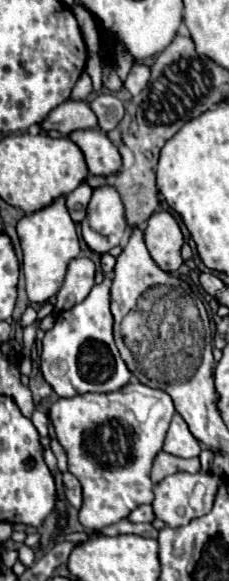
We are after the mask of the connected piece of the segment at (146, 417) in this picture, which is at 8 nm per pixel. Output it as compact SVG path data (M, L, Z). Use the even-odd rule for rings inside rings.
M131 380L117 392L81 394L53 402L49 416L55 426L55 436L67 454L67 470L83 488L79 522L85 528L105 528L123 520L133 508L153 502L149 472L153 458L163 448L173 414L171 396L139 380Z

